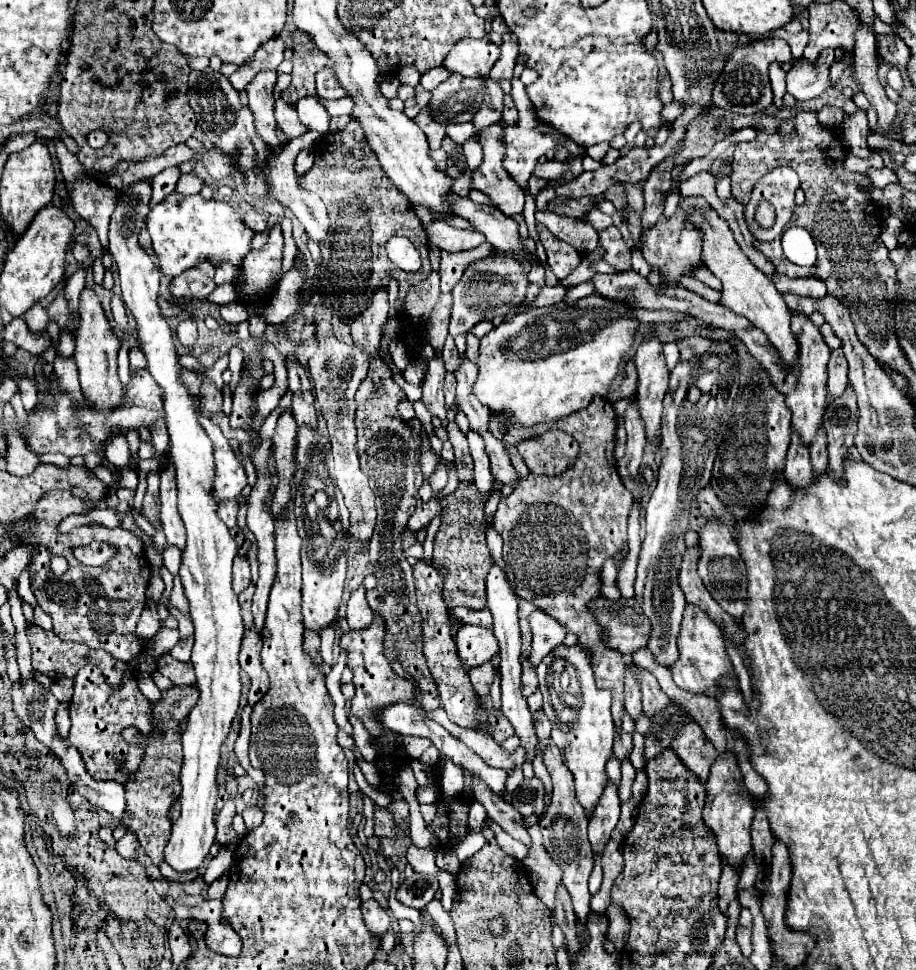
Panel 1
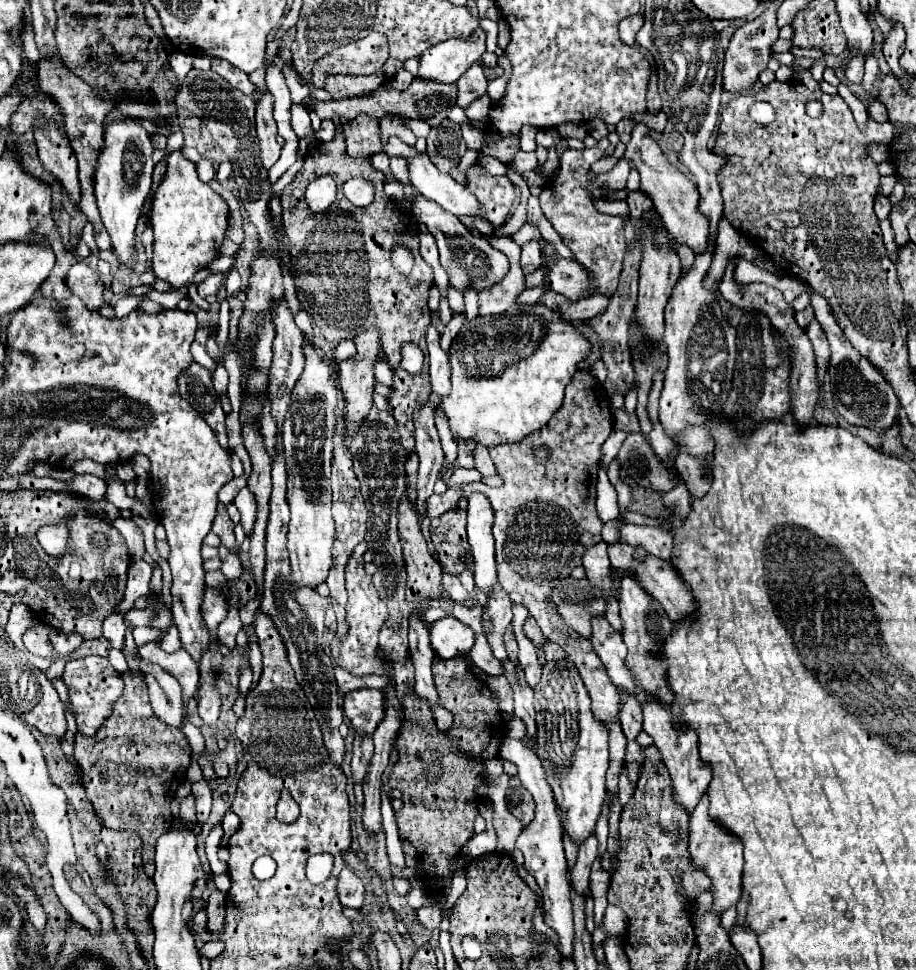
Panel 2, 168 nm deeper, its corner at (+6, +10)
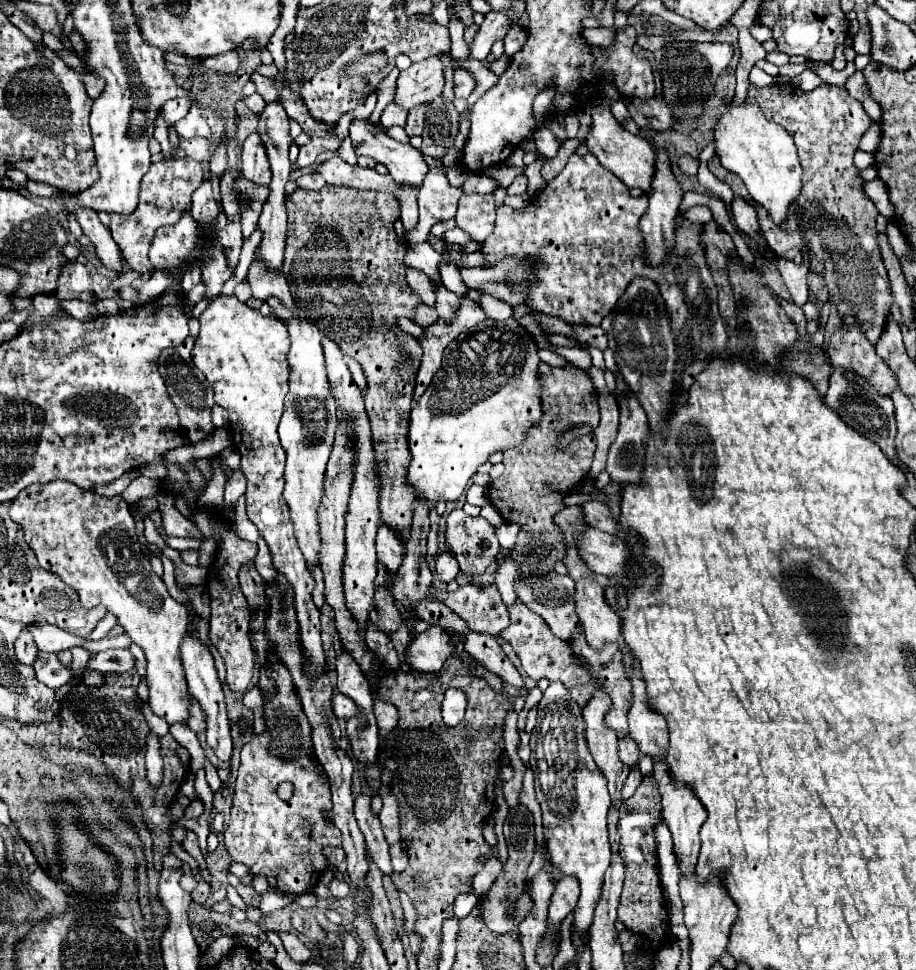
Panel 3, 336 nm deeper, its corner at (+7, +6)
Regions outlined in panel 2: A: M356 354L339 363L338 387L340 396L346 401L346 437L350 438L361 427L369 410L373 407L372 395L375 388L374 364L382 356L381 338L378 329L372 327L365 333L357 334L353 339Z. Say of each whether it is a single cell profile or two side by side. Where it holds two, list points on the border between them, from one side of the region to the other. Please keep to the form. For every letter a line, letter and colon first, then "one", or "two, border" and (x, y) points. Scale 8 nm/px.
A: one

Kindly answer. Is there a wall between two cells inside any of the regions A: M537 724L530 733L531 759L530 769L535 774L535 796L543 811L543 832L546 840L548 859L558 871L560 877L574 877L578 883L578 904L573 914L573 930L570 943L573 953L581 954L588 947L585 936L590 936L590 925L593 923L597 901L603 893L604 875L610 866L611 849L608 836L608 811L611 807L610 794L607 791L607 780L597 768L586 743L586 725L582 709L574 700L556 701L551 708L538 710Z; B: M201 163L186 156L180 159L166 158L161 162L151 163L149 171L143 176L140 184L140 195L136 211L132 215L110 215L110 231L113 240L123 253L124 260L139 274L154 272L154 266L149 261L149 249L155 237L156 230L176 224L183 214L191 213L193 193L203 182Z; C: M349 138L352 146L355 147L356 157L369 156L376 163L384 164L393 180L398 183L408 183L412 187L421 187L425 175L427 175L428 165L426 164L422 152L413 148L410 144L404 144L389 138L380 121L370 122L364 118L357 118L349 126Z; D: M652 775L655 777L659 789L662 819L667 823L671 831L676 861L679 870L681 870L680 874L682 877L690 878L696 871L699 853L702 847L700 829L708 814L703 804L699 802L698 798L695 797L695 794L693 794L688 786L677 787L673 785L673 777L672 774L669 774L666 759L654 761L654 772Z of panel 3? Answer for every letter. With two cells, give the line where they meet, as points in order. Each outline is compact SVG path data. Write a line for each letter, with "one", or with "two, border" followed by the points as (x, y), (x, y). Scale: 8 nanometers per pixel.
A: one
B: one
C: one
D: one

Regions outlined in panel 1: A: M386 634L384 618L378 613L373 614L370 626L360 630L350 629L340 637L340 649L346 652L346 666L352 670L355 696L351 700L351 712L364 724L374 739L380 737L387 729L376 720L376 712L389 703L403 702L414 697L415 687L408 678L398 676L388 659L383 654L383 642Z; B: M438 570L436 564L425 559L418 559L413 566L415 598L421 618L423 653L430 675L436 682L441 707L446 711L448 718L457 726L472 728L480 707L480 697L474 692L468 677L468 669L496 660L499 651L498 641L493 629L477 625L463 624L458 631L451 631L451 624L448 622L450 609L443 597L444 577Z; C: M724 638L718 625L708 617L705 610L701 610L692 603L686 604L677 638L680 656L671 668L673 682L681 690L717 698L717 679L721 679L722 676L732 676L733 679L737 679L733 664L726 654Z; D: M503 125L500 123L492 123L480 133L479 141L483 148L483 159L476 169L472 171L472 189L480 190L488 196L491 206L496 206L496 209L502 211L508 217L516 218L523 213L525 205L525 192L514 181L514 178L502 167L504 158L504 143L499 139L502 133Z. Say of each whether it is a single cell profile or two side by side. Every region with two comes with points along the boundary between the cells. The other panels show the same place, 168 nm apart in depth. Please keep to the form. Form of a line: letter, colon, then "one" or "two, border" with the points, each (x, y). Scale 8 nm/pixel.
A: one
B: two, border (454, 632), (452, 640), (455, 644), (456, 655), (467, 669)
C: one
D: one

